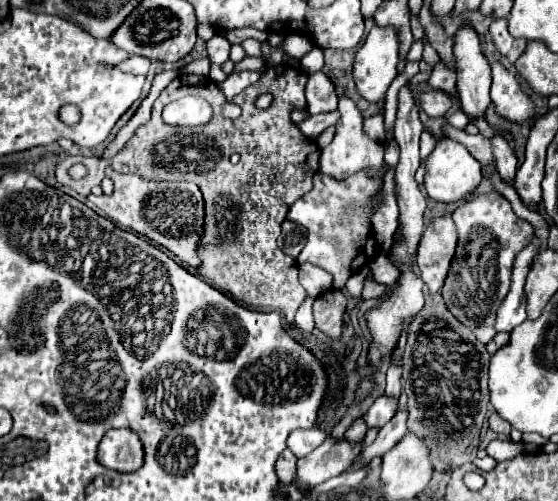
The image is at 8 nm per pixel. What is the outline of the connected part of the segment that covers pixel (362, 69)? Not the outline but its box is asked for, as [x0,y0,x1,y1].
[354,25,400,101]

